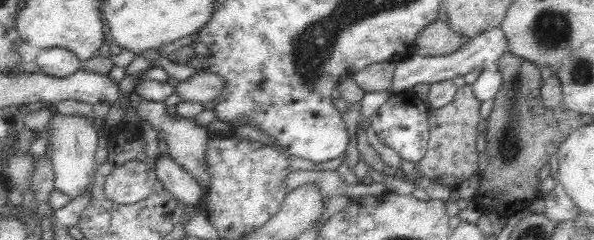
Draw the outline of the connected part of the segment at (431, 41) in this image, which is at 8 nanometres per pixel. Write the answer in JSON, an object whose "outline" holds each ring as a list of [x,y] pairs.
{"outline":[[[439,20],[428,24],[415,38],[415,53],[422,56],[439,56],[439,55],[447,55],[459,49],[461,47],[462,35],[454,33],[449,27],[448,24],[445,24]]]}

